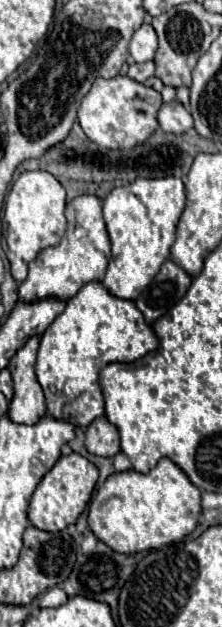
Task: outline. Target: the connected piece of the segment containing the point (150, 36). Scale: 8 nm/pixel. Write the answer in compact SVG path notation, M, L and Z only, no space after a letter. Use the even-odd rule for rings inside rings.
M141 25L135 33L133 33L133 39L131 39L131 45L129 45L129 53L131 57L137 61L137 63L145 63L145 61L151 61L153 55L157 51L157 35L155 35L155 29L151 25Z

